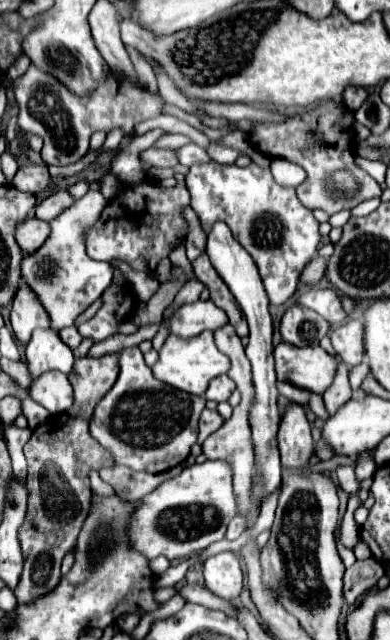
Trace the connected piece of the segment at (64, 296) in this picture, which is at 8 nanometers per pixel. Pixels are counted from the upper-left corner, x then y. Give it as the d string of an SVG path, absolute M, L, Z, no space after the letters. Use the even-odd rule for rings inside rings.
M89 190L69 210L65 210L63 214L59 214L57 218L53 218L49 222L51 232L49 232L49 238L45 240L45 244L37 252L33 252L21 260L21 276L25 278L27 286L33 288L37 298L43 298L43 306L53 308L55 302L63 302L63 310L47 310L49 318L51 318L51 328L55 328L55 330L61 330L65 326L73 326L75 318L87 306L91 306L113 280L111 264L109 262L95 262L85 252L87 230L91 230L91 226L95 226L95 222L99 220L99 212L103 212L105 206L107 206L107 200L103 198L103 194ZM43 262L45 264L53 262L51 274L47 274L47 276L41 270Z

